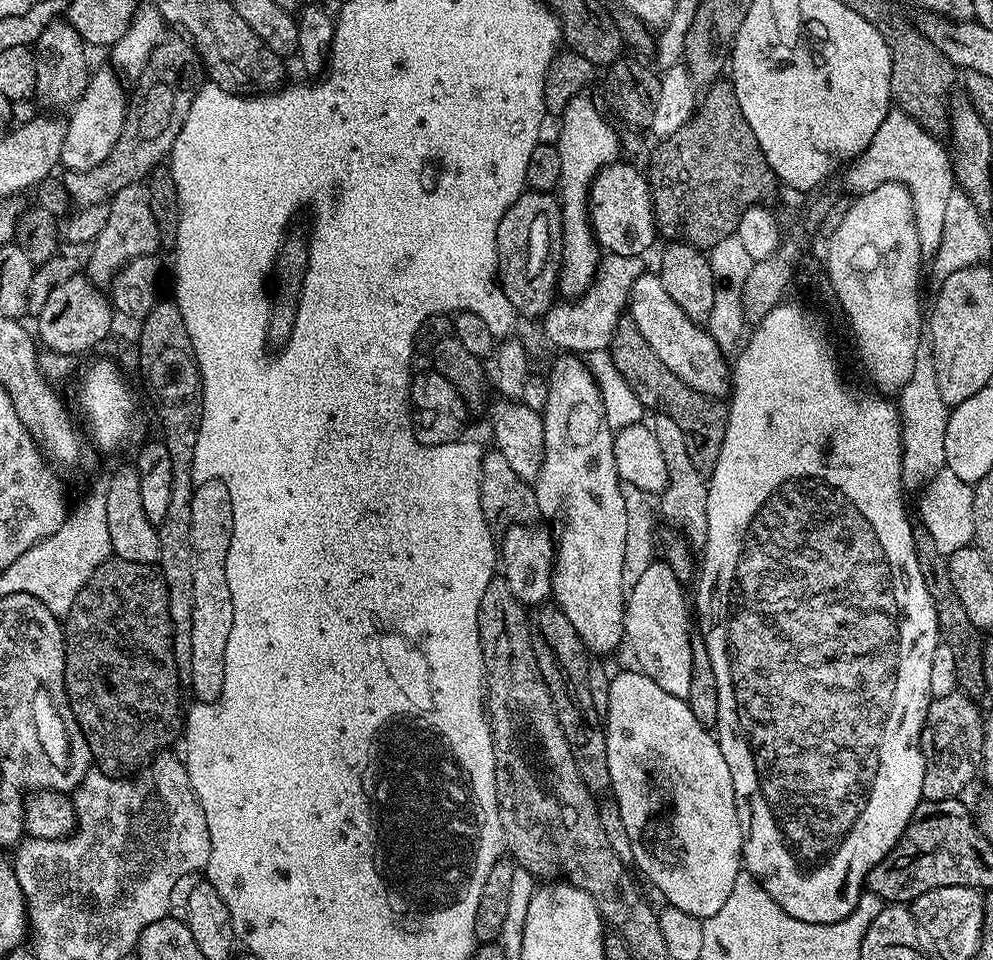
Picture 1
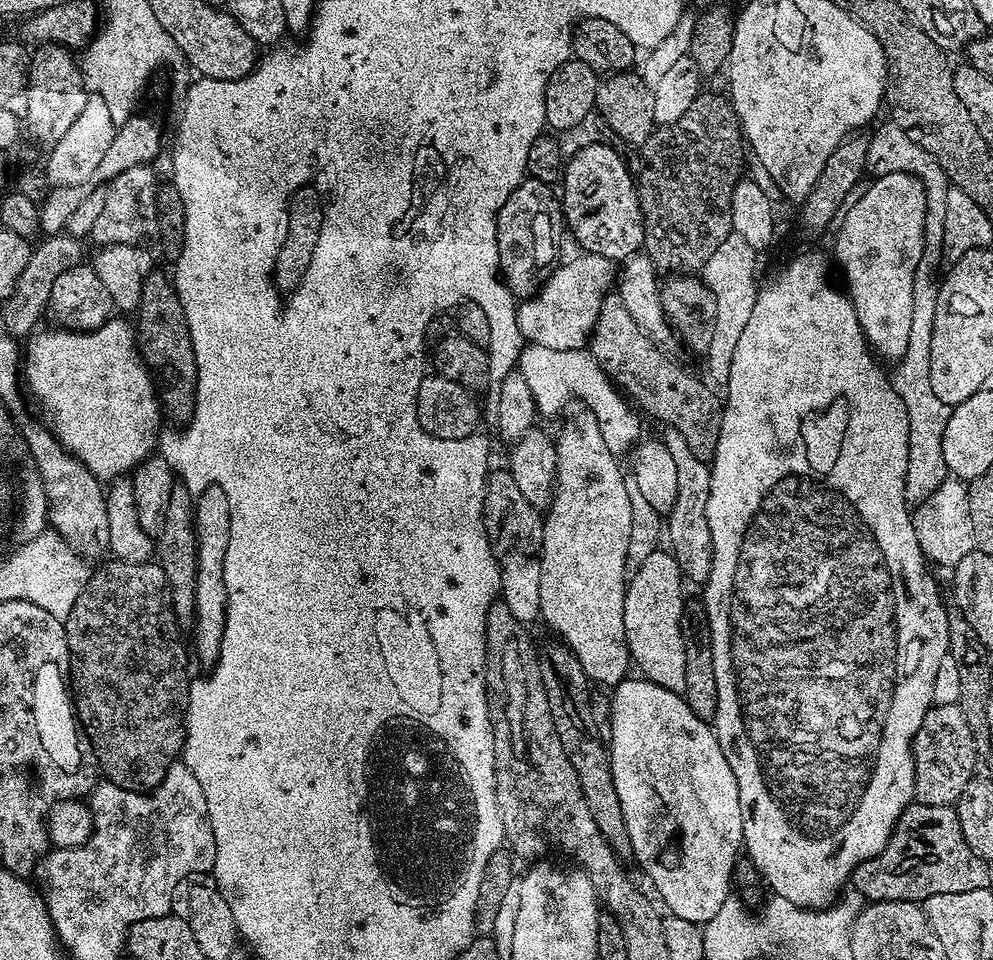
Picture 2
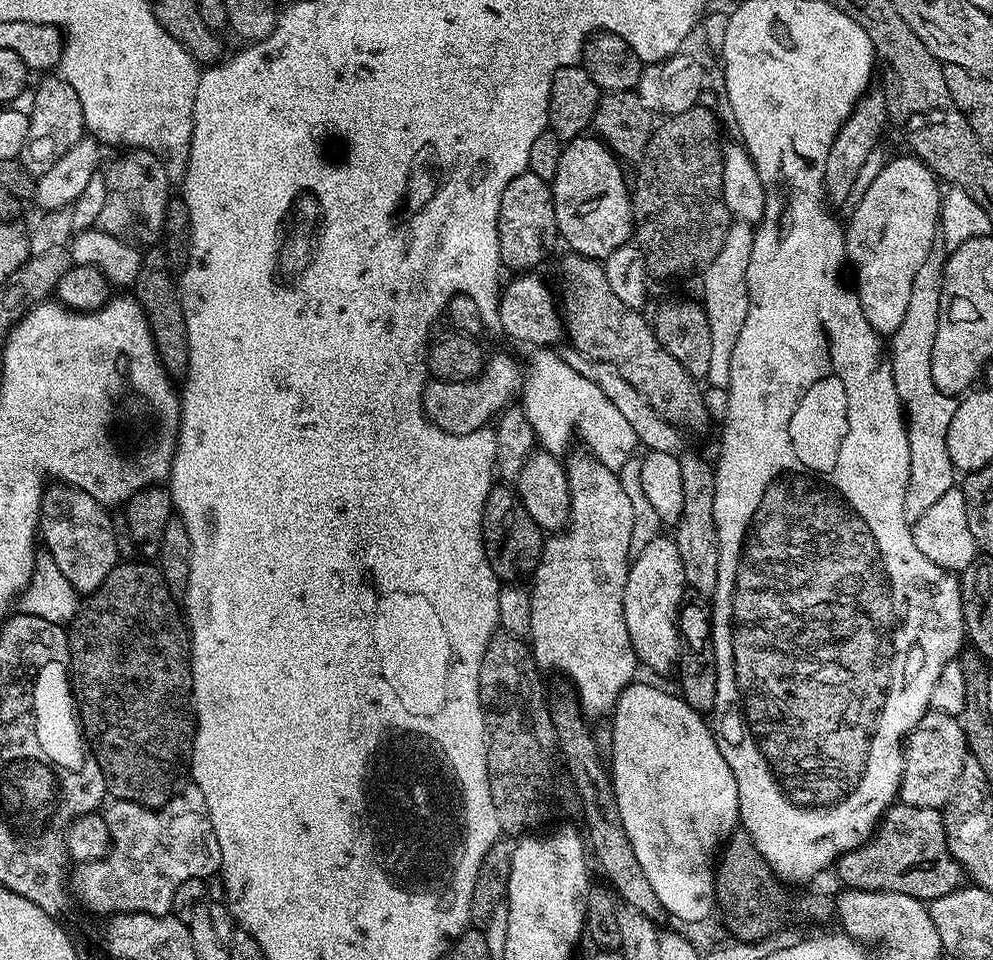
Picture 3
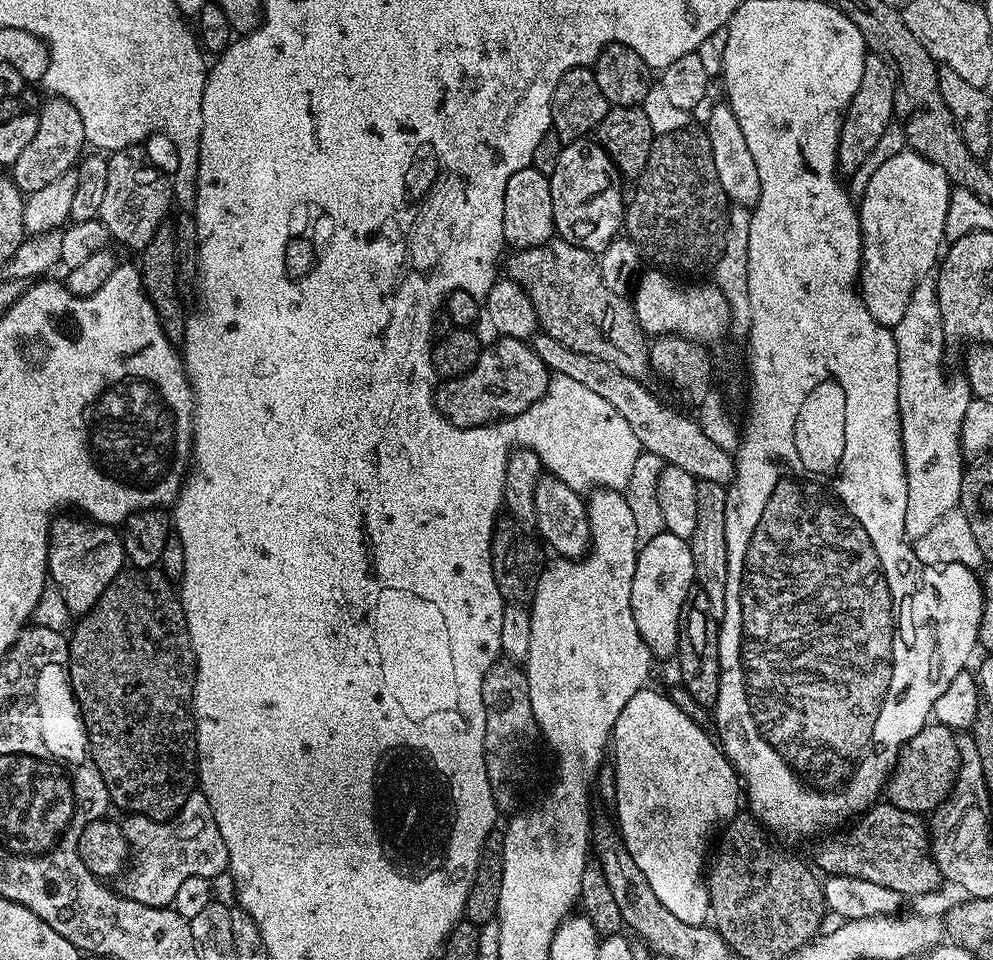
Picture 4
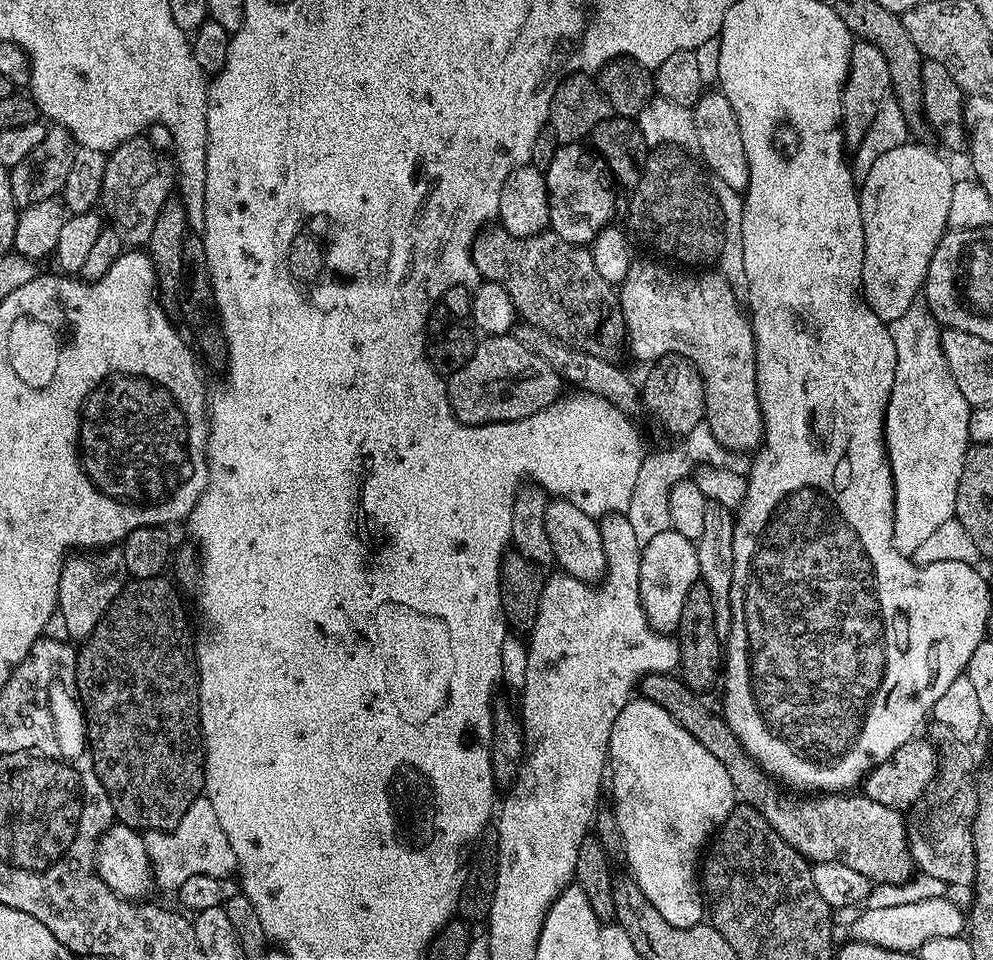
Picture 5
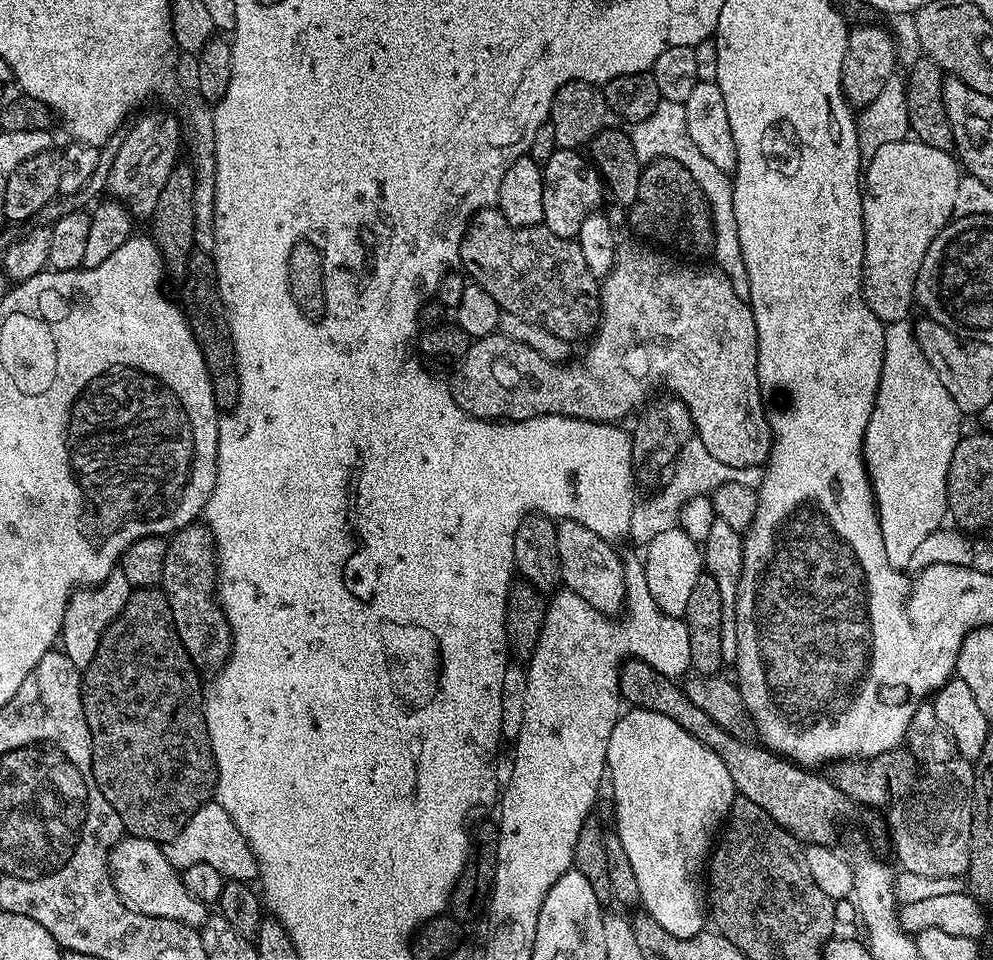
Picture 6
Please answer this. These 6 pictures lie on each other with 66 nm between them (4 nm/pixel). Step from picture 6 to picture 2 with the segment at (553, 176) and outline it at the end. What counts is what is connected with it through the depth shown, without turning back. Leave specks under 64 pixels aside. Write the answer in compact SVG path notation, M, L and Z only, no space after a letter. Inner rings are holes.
M588 144L567 157L562 173L562 207L564 223L570 229L570 236L584 247L585 253L602 254L611 260L622 262L641 251L644 242L644 215L640 209L640 197L634 176L628 173L626 165L616 152L608 152L604 144Z

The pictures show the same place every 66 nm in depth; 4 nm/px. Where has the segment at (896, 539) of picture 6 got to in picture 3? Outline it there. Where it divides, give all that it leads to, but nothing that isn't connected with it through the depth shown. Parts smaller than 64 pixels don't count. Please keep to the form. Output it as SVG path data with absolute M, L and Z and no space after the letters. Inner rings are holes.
M943 243L933 244L930 254L926 254L926 262L922 262L922 266L918 266L918 274L914 274L914 286L910 286L910 303L906 305L906 315L902 317L902 326L898 326L898 330L890 337L894 386L898 390L900 405L904 408L910 442L910 478L906 486L906 502L904 503L904 513L909 522L920 519L922 514L938 501L938 498L954 486L954 480L952 480L954 469L950 462L950 450L946 450L946 434L950 430L950 418L954 418L958 400L957 397L939 392L936 389L939 388L938 381L932 376L932 351L934 350L934 334L938 334L940 321L940 289L944 286L945 259Z

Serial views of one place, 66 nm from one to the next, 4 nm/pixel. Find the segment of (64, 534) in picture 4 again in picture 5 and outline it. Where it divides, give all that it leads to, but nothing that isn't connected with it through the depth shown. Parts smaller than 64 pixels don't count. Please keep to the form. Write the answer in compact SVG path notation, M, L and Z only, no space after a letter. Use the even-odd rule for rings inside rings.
M122 547L105 548L93 560L65 559L60 570L58 584L58 614L62 622L66 622L67 639L72 642L83 642L89 634L102 622L102 618L110 610L110 606L118 598L118 594L126 583Z

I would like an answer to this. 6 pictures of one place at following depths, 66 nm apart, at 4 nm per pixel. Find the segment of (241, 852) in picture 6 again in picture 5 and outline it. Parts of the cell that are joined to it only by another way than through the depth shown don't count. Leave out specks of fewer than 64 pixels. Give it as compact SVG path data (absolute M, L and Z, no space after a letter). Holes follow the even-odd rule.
M208 799L195 800L182 814L182 822L171 832L143 833L148 857L152 863L152 879L155 887L178 890L186 878L195 876L214 876L225 878L237 871L236 855L218 822L218 814L214 814L214 806Z

